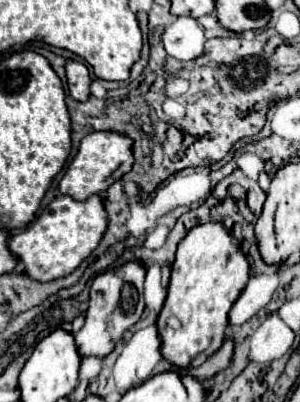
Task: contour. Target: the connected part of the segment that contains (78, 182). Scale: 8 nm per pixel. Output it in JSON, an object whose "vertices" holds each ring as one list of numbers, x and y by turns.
{"vertices":[[111,130,101,132,89,132,79,146,77,156,69,164,61,184,59,192,67,194,75,200,87,200,91,194,105,192,113,182,121,180,133,166,133,138,127,134,117,134]]}

